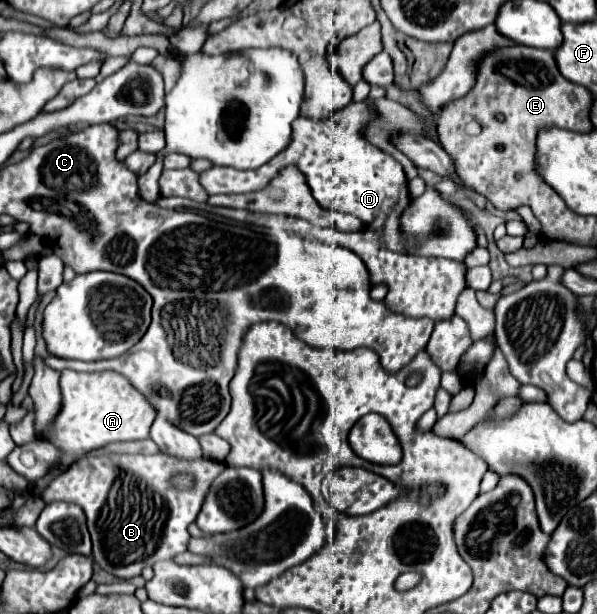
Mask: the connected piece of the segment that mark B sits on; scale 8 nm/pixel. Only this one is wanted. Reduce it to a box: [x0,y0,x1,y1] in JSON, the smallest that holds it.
[42,452,224,580]

